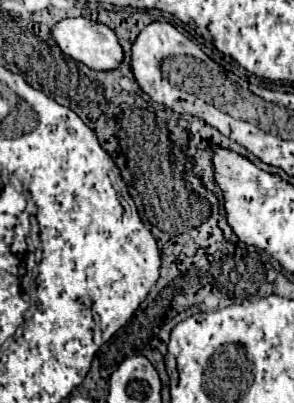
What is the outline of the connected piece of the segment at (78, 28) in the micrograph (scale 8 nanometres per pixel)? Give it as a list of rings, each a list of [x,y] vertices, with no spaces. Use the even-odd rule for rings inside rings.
[[[68,18],[68,20],[60,20],[54,28],[52,28],[52,36],[56,40],[56,44],[64,50],[64,54],[72,56],[74,60],[86,64],[92,70],[118,70],[124,58],[124,48],[120,46],[116,34],[94,20],[86,20],[86,18]]]

